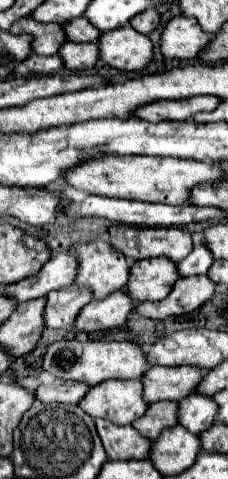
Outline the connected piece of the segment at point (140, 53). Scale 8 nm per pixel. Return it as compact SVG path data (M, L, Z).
M131 25L107 31L99 37L99 59L121 71L139 71L153 57L153 45L149 37L137 33Z

